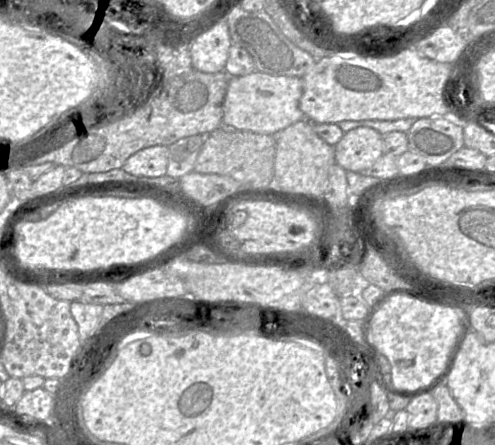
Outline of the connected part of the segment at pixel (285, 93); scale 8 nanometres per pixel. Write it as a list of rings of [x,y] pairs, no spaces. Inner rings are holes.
[[[255,71],[232,78],[223,102],[223,126],[260,134],[276,134],[280,130],[306,119],[300,109],[303,79],[294,76],[273,76]]]

